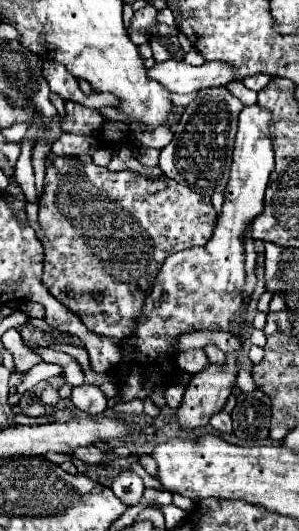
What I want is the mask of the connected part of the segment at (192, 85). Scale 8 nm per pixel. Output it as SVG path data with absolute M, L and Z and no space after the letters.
M163 61L149 69L149 75L171 93L195 93L203 87L229 85L235 81L235 73L237 67L225 61L205 61L201 67L187 65L185 61Z

